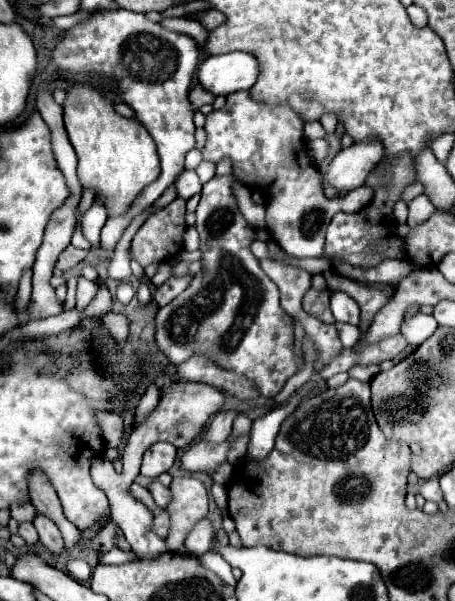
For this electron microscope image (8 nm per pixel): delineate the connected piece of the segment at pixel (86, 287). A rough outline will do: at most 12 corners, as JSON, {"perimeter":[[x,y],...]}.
{"perimeter":[[79,276],[77,306],[83,312],[95,298],[99,286]]}

